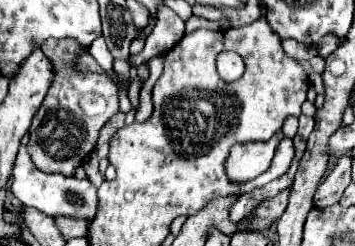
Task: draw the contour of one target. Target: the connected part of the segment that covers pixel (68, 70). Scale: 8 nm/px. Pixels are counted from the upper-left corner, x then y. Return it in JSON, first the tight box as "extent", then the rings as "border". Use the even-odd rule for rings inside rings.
{"extent":[28,39,118,177],"border":[[[48,39],[42,45],[42,51],[50,61],[54,61],[56,79],[42,107],[32,119],[28,153],[40,171],[72,177],[74,171],[94,151],[102,125],[118,113],[118,87],[106,75],[90,71],[80,73],[72,69],[72,63],[76,63],[74,59],[80,53],[86,53],[86,47],[74,39]]]}

